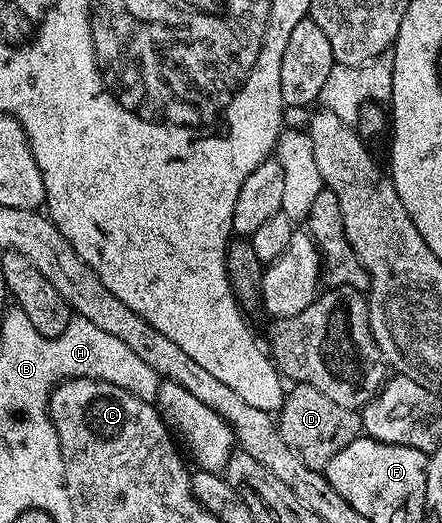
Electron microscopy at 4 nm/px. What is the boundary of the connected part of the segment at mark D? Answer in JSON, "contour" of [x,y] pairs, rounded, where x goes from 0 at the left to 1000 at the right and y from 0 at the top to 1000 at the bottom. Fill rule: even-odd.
{"contour":[[[686,730],[654,740],[638,780],[627,786],[624,805],[647,851],[681,876],[690,891],[710,899],[729,899],[738,883],[751,880],[760,864],[769,864],[769,857],[796,849],[796,841],[821,828],[819,793],[810,784],[758,772],[753,765],[742,765],[742,757],[733,757],[733,750]]]}

